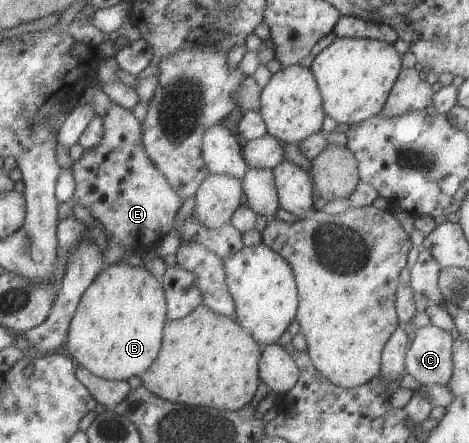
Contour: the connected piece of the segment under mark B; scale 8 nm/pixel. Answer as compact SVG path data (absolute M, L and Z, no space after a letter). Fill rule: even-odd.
M107 263L81 299L66 346L78 364L110 381L141 376L160 355L168 324L164 282L144 266Z

